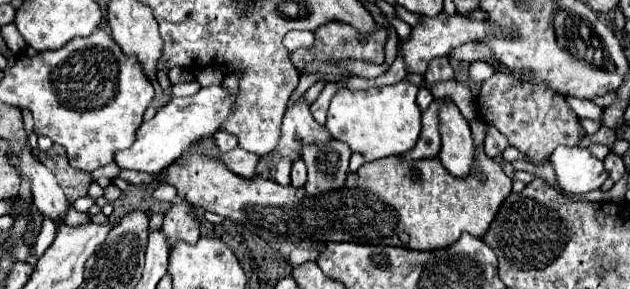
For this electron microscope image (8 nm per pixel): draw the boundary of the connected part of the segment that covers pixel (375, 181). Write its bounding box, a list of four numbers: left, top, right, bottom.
[155,118,513,252]

